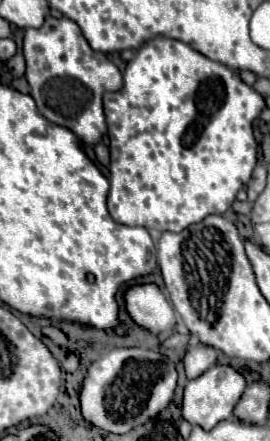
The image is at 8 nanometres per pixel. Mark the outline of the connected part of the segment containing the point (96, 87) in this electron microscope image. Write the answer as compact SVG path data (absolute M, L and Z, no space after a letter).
M46 17L40 29L28 29L24 35L26 79L38 111L52 123L68 127L78 139L94 145L106 133L102 95L122 87L122 73L104 55L96 53L84 39L80 27L62 17Z

